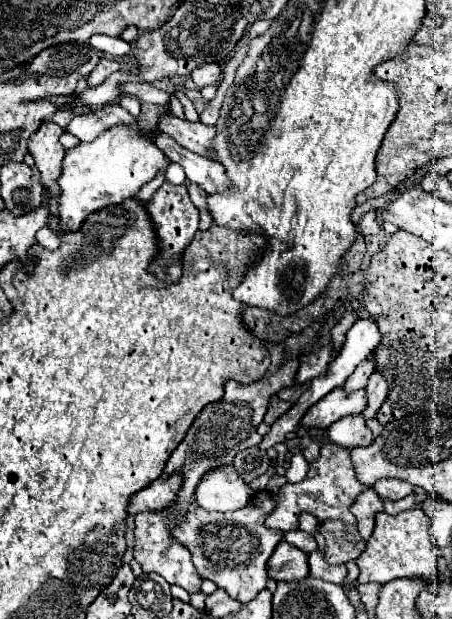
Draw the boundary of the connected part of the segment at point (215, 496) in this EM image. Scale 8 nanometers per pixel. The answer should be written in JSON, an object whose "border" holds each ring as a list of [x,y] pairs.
{"border":[[[233,464],[213,468],[211,472],[207,472],[207,476],[203,476],[195,490],[197,504],[211,512],[239,510],[247,506],[251,496],[251,486],[245,484],[245,480],[235,472]]]}

